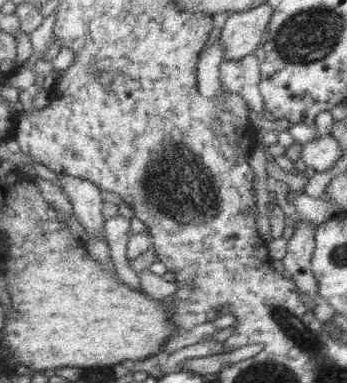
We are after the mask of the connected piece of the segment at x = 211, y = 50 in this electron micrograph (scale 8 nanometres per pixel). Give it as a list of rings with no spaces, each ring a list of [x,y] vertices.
[[[219,41],[202,50],[196,66],[197,90],[206,99],[221,97],[221,81],[219,67],[222,62],[223,47]]]

